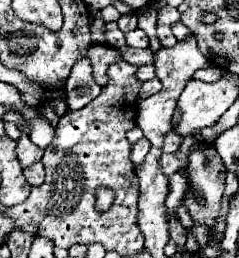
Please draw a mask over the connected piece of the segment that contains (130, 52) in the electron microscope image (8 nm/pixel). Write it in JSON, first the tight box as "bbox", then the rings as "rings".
{"bbox":[119,46,155,68],"rings":[[[125,46],[125,48],[119,48],[119,54],[125,62],[129,64],[135,64],[137,68],[145,66],[145,64],[155,64],[153,56],[151,56],[151,48],[145,48],[145,50],[137,50],[137,48],[131,48],[131,46]]]}

